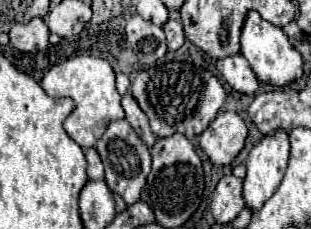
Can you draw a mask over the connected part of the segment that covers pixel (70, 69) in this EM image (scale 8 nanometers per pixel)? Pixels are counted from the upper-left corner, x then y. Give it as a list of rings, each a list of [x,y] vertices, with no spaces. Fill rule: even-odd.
[[[89,55],[67,59],[45,73],[41,87],[49,97],[71,97],[75,101],[75,109],[65,119],[63,127],[67,135],[83,149],[93,147],[111,121],[125,117],[121,107],[121,95],[115,89],[115,73],[105,59]]]

